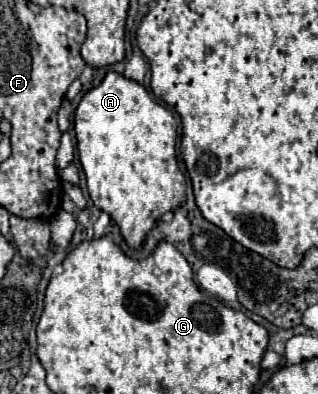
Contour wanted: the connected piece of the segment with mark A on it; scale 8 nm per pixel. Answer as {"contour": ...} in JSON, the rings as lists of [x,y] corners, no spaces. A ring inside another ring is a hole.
{"contour":[[[108,71],[104,79],[92,87],[76,107],[74,131],[78,141],[78,157],[88,181],[92,203],[108,213],[120,225],[122,237],[130,247],[140,247],[146,233],[154,227],[164,211],[184,203],[184,175],[176,161],[176,119],[172,111],[160,105],[142,83],[128,79],[116,71]]]}

